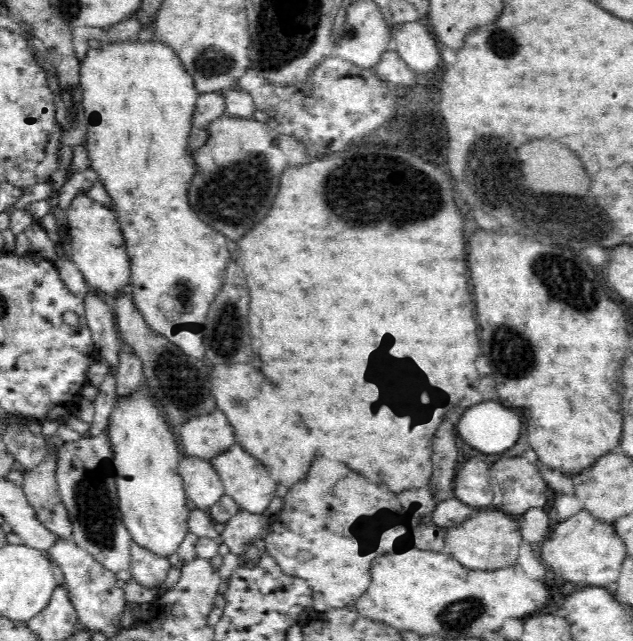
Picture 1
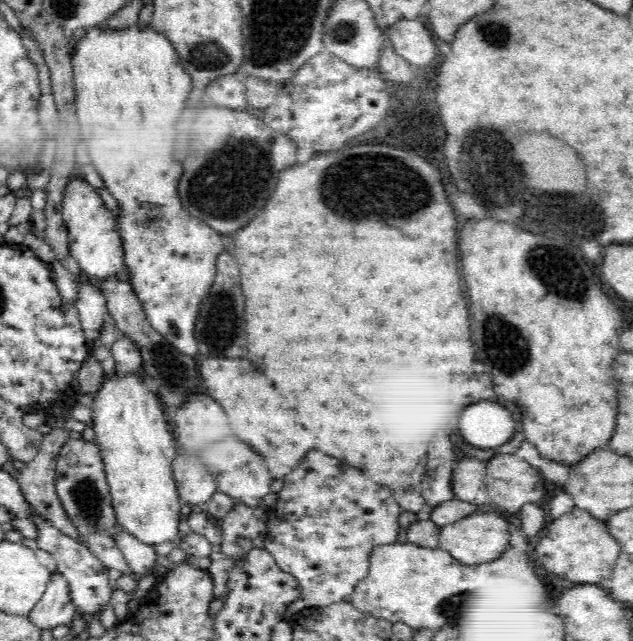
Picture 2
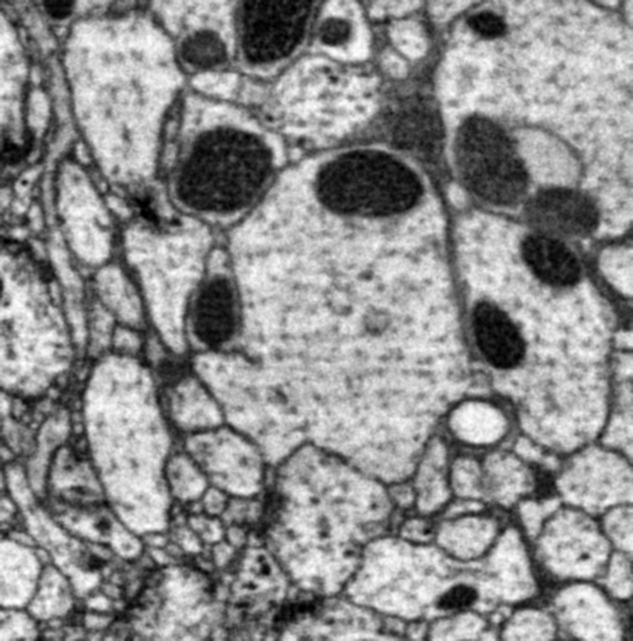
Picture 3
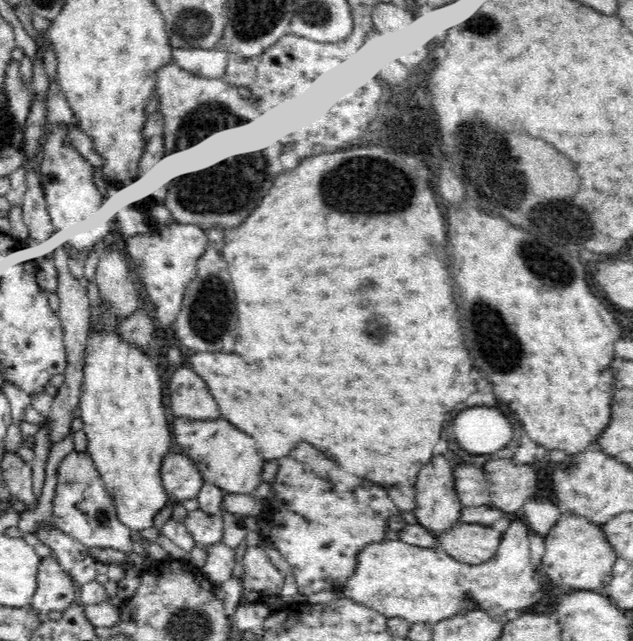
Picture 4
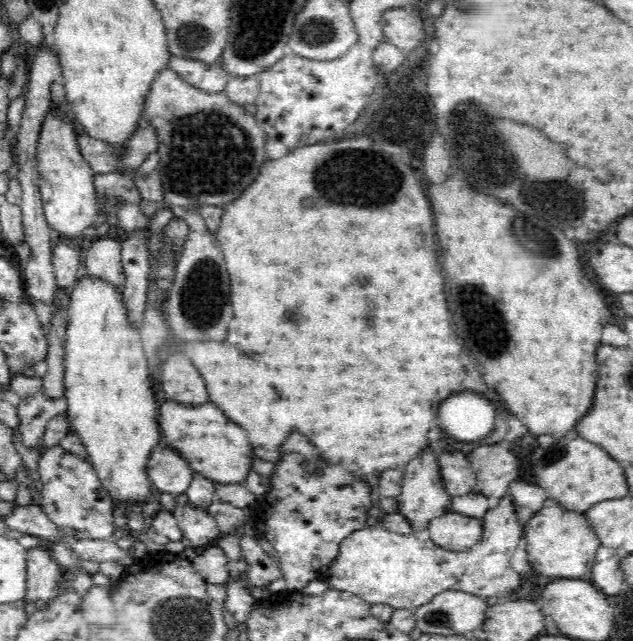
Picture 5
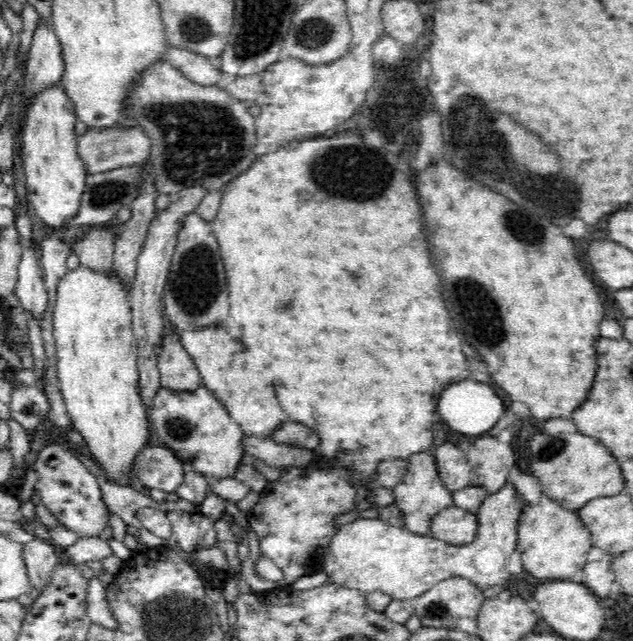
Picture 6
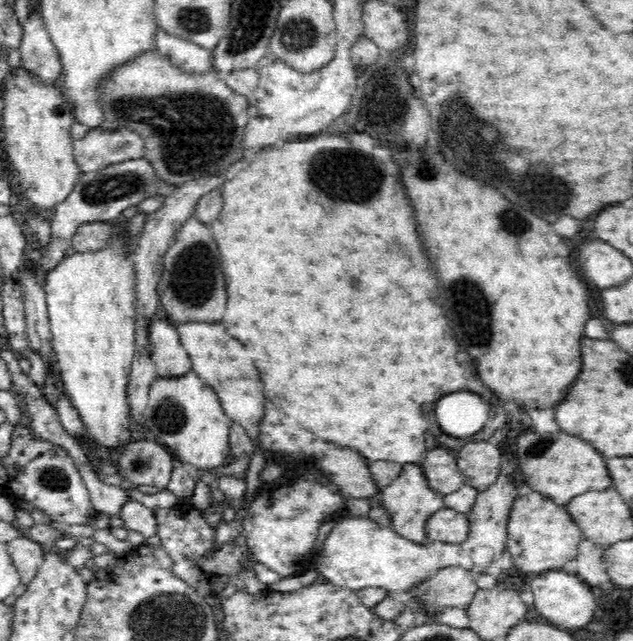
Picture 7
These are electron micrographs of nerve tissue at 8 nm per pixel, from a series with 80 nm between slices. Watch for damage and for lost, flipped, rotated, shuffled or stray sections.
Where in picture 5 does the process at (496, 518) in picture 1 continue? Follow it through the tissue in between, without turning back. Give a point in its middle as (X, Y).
(455, 532)

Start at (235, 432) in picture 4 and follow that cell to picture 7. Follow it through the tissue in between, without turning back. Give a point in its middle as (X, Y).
(186, 415)

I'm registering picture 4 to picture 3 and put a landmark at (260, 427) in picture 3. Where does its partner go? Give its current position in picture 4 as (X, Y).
(262, 430)

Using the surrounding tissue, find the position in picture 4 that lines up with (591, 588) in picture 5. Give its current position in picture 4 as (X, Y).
(602, 599)

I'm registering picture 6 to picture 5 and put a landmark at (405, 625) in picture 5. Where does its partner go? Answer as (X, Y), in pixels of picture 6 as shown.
(408, 621)

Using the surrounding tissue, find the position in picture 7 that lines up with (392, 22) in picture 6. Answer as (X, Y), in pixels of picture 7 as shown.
(378, 31)

